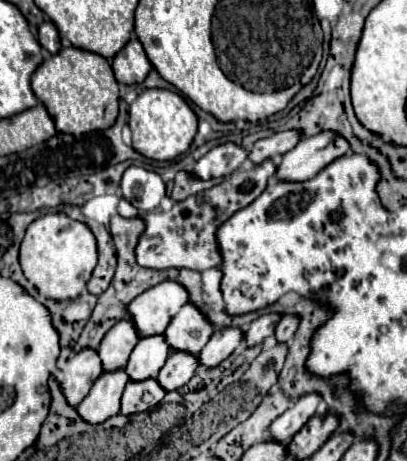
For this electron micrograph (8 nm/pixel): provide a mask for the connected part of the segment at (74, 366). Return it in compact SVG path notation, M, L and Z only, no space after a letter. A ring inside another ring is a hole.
M85 347L73 353L59 377L67 401L71 405L79 405L101 373L103 373L103 365L97 349Z

